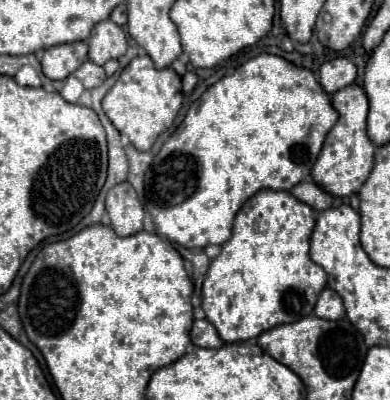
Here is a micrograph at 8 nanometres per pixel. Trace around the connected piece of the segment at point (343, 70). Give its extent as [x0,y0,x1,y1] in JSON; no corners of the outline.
[319,57,357,95]

